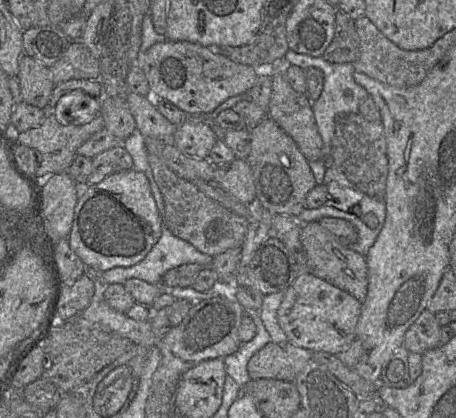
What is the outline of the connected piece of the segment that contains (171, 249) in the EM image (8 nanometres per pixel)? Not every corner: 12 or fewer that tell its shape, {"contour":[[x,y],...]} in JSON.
{"contour":[[162,224],[143,260],[97,275],[101,285],[138,278],[161,285],[183,264],[209,267],[213,257]]}

